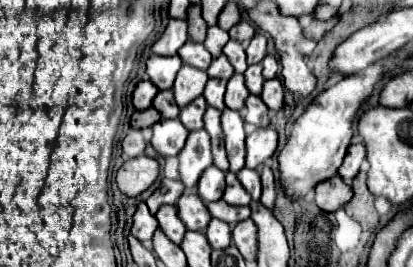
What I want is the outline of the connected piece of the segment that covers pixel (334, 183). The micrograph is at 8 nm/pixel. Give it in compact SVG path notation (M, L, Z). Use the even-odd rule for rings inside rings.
M338 175L316 185L316 205L322 211L336 211L352 199L352 187L346 185Z

